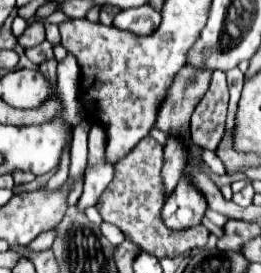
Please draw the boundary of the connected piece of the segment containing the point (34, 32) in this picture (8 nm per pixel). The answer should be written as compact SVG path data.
M35 23L35 25L27 27L17 41L19 41L23 47L33 47L33 45L39 45L43 39L45 39L45 29L43 29L41 23Z

